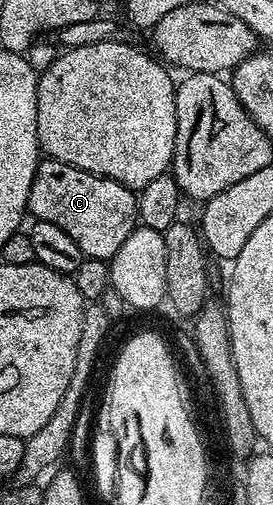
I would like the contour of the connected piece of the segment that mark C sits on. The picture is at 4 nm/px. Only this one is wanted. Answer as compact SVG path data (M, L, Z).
M40 159L39 168L29 190L28 213L35 220L61 226L86 258L111 261L121 250L125 238L137 227L137 196L132 189L121 186L106 176L95 176L60 160Z

